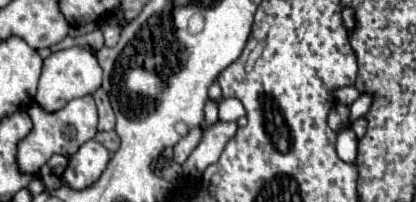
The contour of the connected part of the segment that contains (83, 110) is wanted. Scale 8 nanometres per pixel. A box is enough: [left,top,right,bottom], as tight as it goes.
[17,95,97,173]

